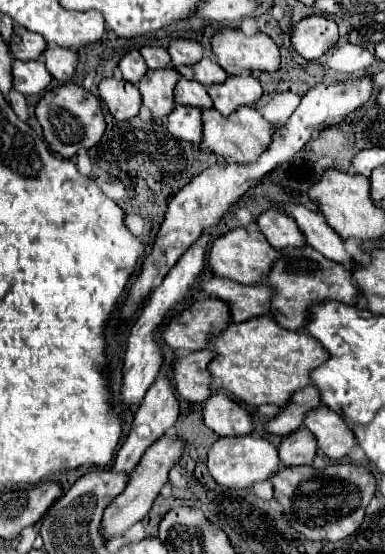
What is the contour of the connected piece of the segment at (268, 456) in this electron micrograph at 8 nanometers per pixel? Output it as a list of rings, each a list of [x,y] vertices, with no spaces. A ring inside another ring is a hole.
[[[232,435],[232,437],[220,437],[210,449],[208,449],[208,471],[214,477],[214,481],[222,487],[230,489],[242,489],[250,487],[256,481],[268,479],[272,473],[280,469],[278,449],[262,437],[252,435]]]

